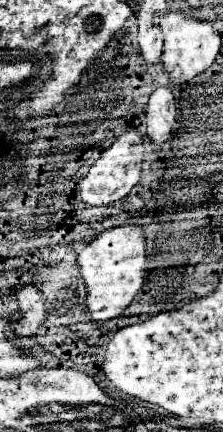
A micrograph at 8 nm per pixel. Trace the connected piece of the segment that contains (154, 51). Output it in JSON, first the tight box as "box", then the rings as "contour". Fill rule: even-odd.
{"box":[138,26,163,63],"contour":[[[159,26],[139,30],[138,43],[140,53],[148,63],[156,63],[163,51],[163,35]]]}

